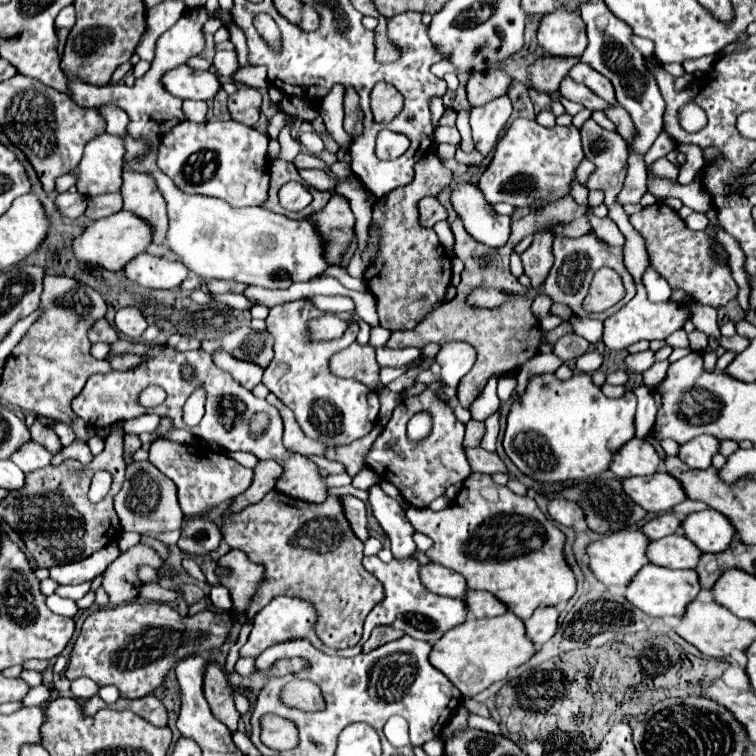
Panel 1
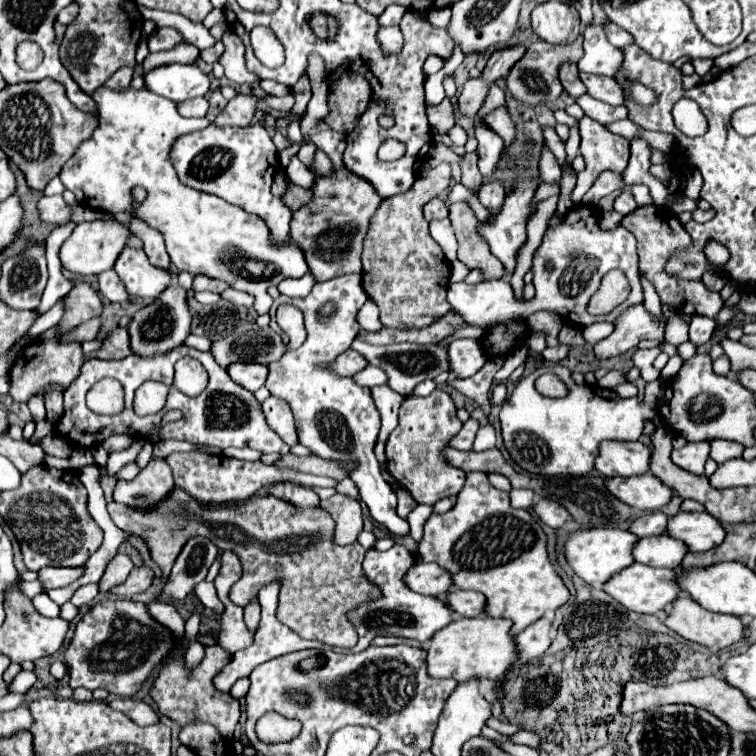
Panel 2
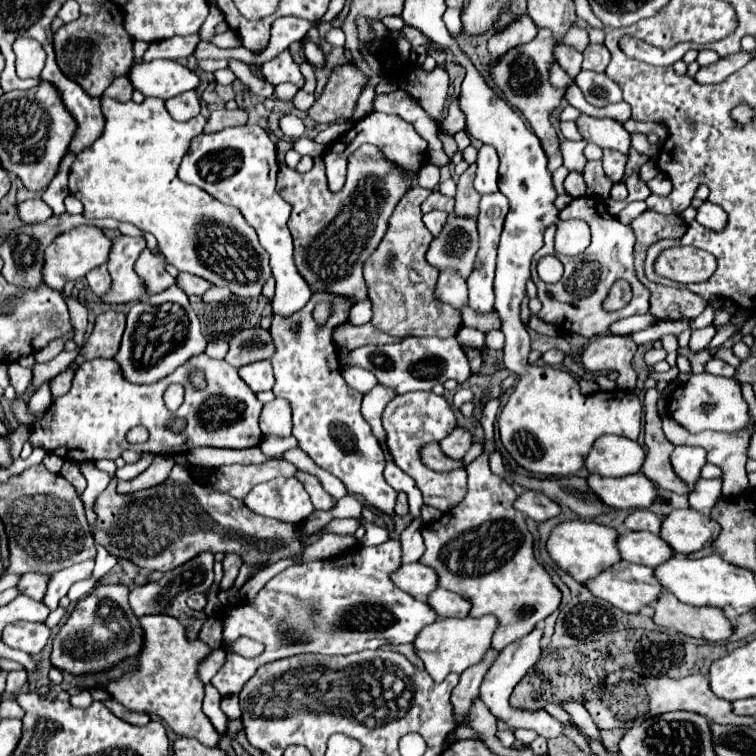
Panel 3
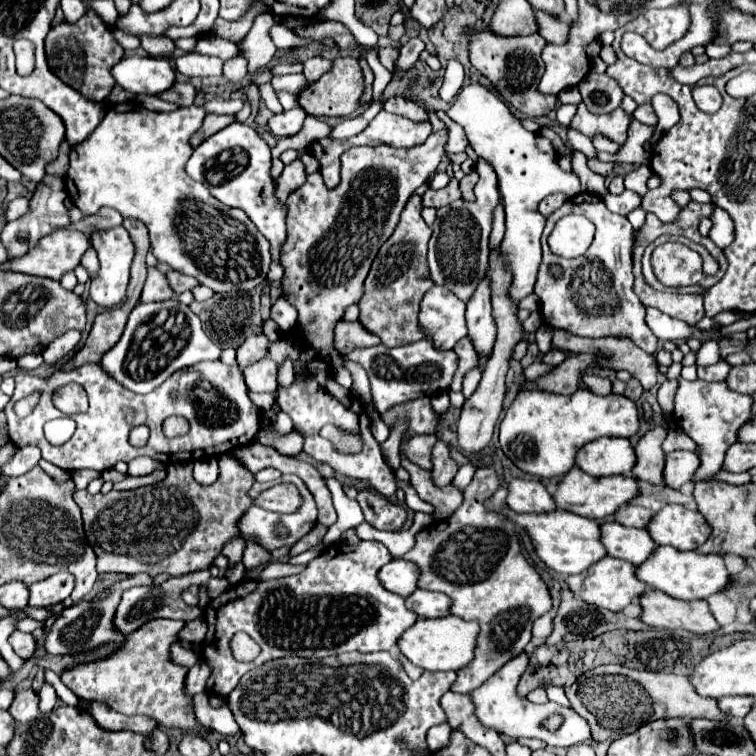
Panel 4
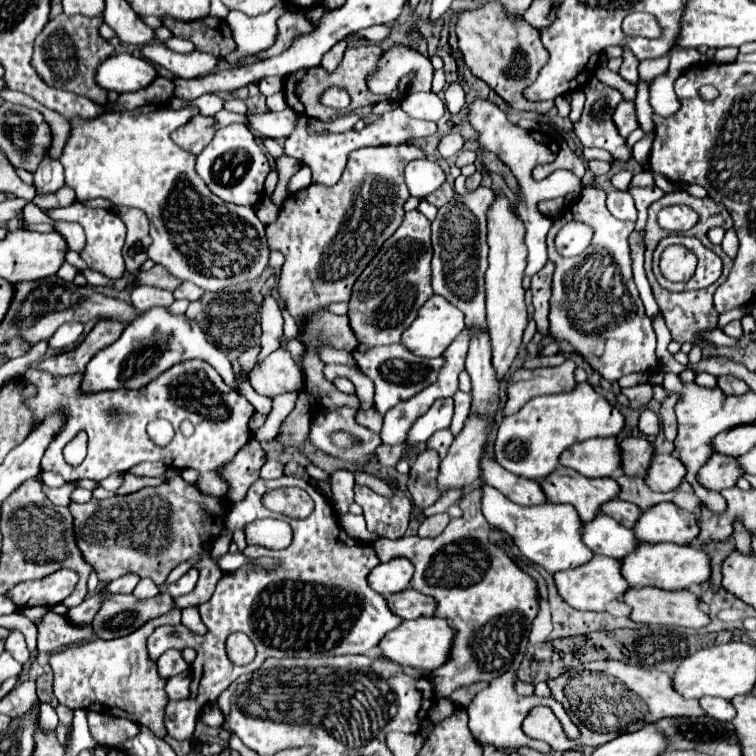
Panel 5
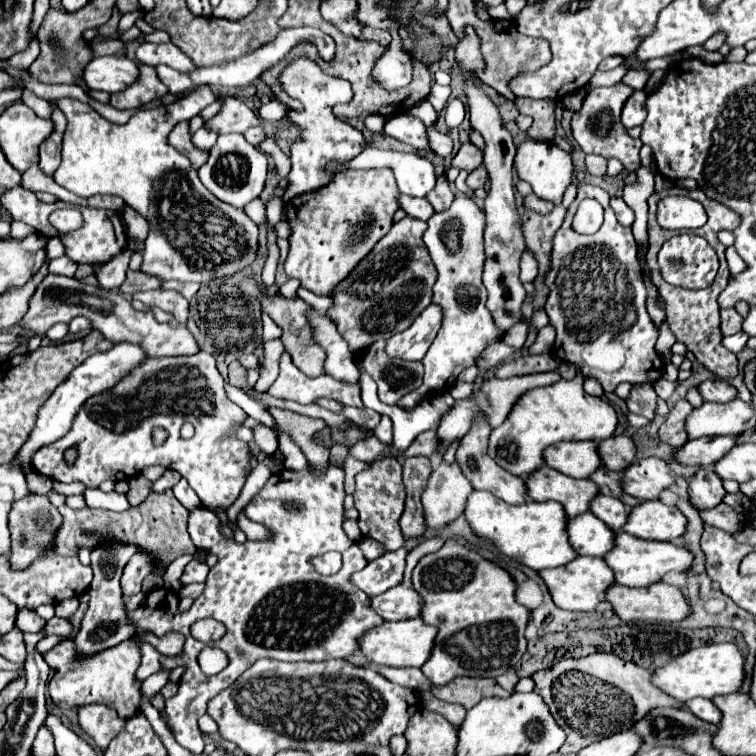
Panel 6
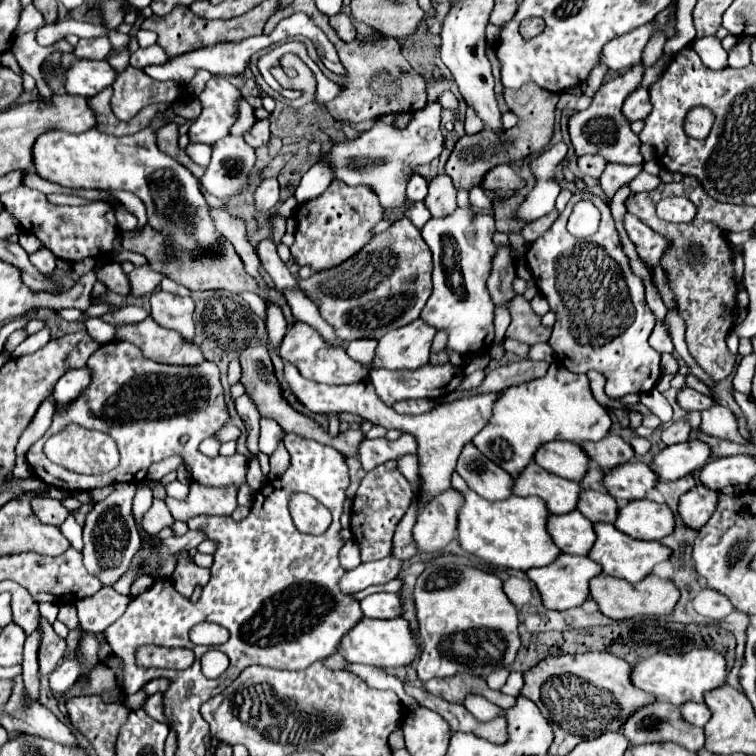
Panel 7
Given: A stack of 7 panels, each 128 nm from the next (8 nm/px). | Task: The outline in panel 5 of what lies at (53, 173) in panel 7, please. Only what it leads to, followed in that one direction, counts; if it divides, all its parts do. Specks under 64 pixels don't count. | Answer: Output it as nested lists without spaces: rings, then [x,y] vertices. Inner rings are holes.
[[[146,104],[142,108],[136,108],[132,112],[102,112],[100,116],[96,118],[90,118],[90,120],[82,120],[80,116],[74,116],[70,120],[70,136],[66,140],[66,146],[62,150],[62,156],[60,156],[60,162],[64,167],[65,185],[72,188],[76,192],[76,198],[78,200],[92,200],[92,198],[106,198],[106,200],[112,200],[114,206],[128,206],[128,208],[140,208],[146,212],[148,220],[150,220],[150,238],[152,238],[152,244],[148,246],[148,258],[160,266],[164,266],[172,276],[176,276],[178,280],[184,280],[184,282],[194,282],[196,286],[204,288],[204,290],[222,290],[226,286],[234,286],[234,284],[240,284],[240,282],[246,282],[246,280],[254,280],[260,276],[260,272],[266,268],[268,264],[268,256],[270,256],[270,250],[268,250],[268,244],[266,244],[266,234],[264,234],[264,224],[256,218],[254,214],[254,208],[252,206],[234,206],[234,204],[228,204],[224,200],[220,200],[218,196],[212,196],[212,192],[208,192],[208,186],[204,184],[204,180],[200,180],[200,176],[196,174],[196,156],[192,156],[190,152],[184,152],[182,148],[178,148],[172,140],[170,140],[170,134],[184,126],[188,120],[192,120],[192,116],[198,114],[198,108],[196,106],[184,106],[184,108],[170,108],[170,106],[160,106],[160,104]]]

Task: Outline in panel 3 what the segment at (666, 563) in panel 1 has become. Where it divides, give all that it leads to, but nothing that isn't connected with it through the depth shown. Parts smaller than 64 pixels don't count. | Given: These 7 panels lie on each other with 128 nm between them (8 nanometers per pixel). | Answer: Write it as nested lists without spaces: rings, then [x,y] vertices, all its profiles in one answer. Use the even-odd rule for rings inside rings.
[[[622,530],[618,538],[620,540],[616,542],[616,546],[618,546],[622,560],[634,562],[634,564],[656,568],[658,564],[662,564],[674,554],[672,548],[664,544],[664,540],[660,540],[660,536],[652,532]]]

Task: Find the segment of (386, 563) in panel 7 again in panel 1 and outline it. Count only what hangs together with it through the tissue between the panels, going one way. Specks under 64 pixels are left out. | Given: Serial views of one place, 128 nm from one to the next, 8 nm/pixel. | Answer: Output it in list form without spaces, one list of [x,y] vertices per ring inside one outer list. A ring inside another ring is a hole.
[[[434,562],[420,566],[420,580],[430,592],[440,594],[440,596],[458,598],[458,596],[466,594],[464,578],[458,572],[452,572],[452,570],[444,568],[440,564],[434,564]]]

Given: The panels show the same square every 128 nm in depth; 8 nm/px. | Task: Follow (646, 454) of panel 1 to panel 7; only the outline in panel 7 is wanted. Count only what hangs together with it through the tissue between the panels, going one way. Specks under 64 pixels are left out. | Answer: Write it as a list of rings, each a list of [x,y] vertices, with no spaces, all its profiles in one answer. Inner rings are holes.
[[[574,442],[542,444],[534,454],[534,462],[544,470],[574,482],[580,482],[588,470],[588,456],[584,456],[584,450]]]

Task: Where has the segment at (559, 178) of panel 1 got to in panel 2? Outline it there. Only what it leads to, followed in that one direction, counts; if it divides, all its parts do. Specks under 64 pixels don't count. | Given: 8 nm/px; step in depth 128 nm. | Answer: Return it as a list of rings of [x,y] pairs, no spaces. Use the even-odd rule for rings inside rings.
[[[492,180],[492,182],[482,184],[482,188],[480,188],[480,192],[478,192],[478,200],[480,200],[480,204],[482,204],[486,210],[490,210],[490,218],[488,218],[488,220],[494,220],[494,218],[500,214],[502,206],[504,206],[505,198],[506,188],[502,182]]]

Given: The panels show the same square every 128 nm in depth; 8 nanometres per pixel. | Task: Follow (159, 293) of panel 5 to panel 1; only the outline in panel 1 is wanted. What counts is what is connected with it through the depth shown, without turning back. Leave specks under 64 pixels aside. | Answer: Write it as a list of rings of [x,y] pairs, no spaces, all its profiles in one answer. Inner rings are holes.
[[[124,172],[122,198],[122,210],[128,210],[144,220],[152,228],[152,242],[162,244],[166,238],[168,216],[164,208],[164,198],[160,196],[156,184],[152,184],[152,178],[138,172]]]

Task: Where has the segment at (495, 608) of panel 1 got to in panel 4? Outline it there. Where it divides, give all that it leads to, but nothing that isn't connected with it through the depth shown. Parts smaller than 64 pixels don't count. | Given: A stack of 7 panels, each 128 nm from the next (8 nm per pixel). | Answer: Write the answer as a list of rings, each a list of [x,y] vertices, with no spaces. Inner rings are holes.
[[[416,590],[406,598],[406,608],[420,618],[440,618],[448,614],[448,596],[442,592]]]

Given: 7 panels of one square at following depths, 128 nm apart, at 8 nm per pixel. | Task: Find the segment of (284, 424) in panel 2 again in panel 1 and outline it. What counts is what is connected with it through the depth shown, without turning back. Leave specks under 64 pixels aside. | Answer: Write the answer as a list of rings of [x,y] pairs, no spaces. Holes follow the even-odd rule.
[[[268,394],[266,400],[278,408],[280,416],[282,416],[282,422],[284,422],[284,446],[292,452],[298,452],[298,454],[318,454],[322,456],[324,450],[326,450],[326,444],[318,442],[318,440],[308,440],[304,436],[304,432],[300,430],[298,422],[294,420],[294,414],[288,406],[284,406],[274,394]]]

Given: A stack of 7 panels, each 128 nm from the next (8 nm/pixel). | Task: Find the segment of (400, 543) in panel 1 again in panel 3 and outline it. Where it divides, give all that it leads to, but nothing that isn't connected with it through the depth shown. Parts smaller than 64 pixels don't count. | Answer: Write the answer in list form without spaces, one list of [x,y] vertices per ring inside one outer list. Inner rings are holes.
[[[318,292],[310,302],[292,316],[292,320],[272,320],[270,334],[274,338],[274,394],[284,398],[292,406],[292,436],[298,440],[298,446],[324,470],[334,474],[344,482],[344,486],[364,496],[364,500],[378,510],[394,516],[396,490],[384,480],[384,456],[376,436],[372,434],[370,424],[360,412],[362,394],[352,390],[340,376],[338,352],[332,340],[332,332],[346,322],[352,300],[341,296],[328,296]],[[328,300],[332,304],[332,314],[326,324],[316,324],[312,310],[318,302]]]

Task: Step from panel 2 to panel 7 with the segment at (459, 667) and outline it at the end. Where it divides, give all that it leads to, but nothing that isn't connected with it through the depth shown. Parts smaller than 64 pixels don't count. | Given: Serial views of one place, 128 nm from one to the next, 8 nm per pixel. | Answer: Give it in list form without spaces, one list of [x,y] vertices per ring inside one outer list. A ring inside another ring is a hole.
[[[362,618],[360,624],[356,624],[344,638],[340,640],[340,652],[344,652],[344,658],[348,662],[360,662],[360,664],[372,664],[378,668],[392,668],[392,666],[406,666],[412,664],[418,646],[412,640],[410,626],[404,618],[392,618],[392,620],[372,620]]]

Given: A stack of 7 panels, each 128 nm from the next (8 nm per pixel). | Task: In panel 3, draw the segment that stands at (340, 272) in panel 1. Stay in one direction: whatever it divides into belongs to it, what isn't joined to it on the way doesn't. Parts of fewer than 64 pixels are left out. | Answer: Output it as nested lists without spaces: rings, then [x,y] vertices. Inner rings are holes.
[[[250,124],[196,136],[178,170],[180,180],[196,184],[222,204],[238,208],[246,222],[256,230],[260,244],[270,254],[270,268],[276,278],[276,294],[270,304],[272,316],[290,318],[310,300],[312,292],[292,260],[292,236],[286,226],[292,208],[276,192],[276,174],[278,162],[274,142],[264,128]]]

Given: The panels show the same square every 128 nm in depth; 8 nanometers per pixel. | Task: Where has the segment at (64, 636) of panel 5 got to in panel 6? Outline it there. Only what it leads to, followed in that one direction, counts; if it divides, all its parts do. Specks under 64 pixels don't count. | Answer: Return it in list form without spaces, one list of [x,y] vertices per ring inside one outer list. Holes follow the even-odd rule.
[[[18,608],[18,616],[16,616],[16,626],[22,632],[38,632],[44,626],[44,618],[40,618],[36,614],[36,610],[32,608]]]

